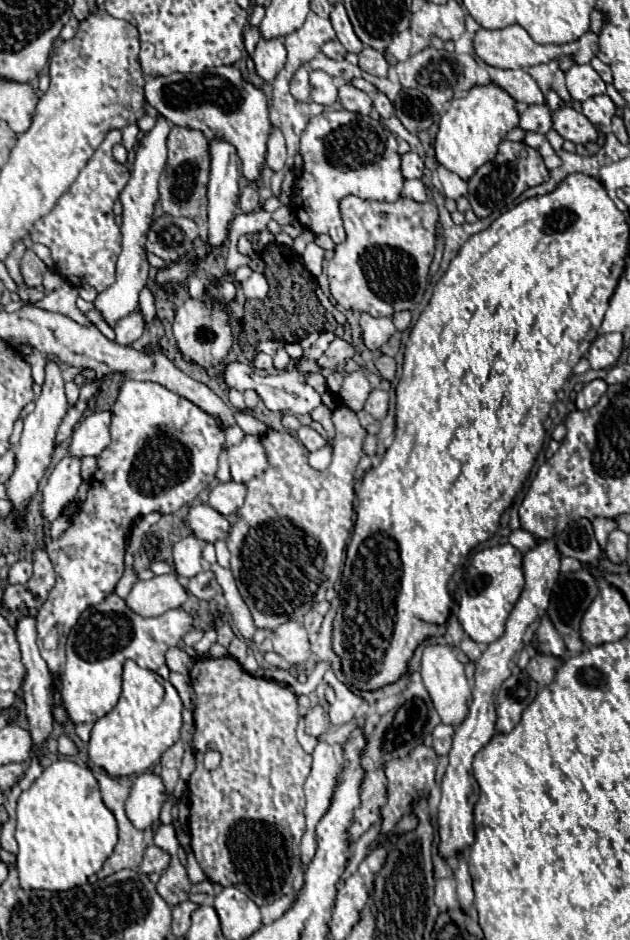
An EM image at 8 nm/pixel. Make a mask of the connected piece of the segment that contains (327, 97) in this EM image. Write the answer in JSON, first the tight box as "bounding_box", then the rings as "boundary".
{"bounding_box":[310,71,338,105],"boundary":[[[312,71],[310,73],[310,85],[312,85],[312,95],[310,99],[320,105],[332,105],[338,99],[338,89],[332,81],[332,77],[324,71]]]}

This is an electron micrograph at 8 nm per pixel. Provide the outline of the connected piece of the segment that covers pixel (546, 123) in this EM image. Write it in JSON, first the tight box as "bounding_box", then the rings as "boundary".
{"bounding_box":[520,105,552,133],"boundary":[[[530,105],[520,115],[520,129],[534,131],[534,133],[548,133],[552,129],[552,117],[550,109],[546,105]]]}

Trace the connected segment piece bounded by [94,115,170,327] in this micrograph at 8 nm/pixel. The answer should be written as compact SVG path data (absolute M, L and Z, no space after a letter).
M158 115L156 119L156 127L142 139L142 147L136 149L136 157L134 157L134 165L132 165L132 175L128 185L122 189L120 195L120 203L124 207L122 213L122 253L118 257L118 265L116 265L116 283L112 287L108 287L106 291L102 291L96 301L94 307L102 311L104 319L108 321L110 327L114 327L114 323L122 317L126 317L128 313L132 313L138 307L138 295L140 291L146 287L148 281L148 261L146 261L146 233L150 229L152 223L152 211L154 211L154 203L158 201L158 177L166 165L166 137L168 137L170 125L164 117Z

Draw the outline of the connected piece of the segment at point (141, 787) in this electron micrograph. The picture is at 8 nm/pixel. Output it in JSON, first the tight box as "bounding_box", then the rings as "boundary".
{"bounding_box":[126,773,164,831],"boundary":[[[154,773],[138,775],[126,799],[126,815],[134,827],[146,831],[160,817],[164,803],[162,779]]]}

